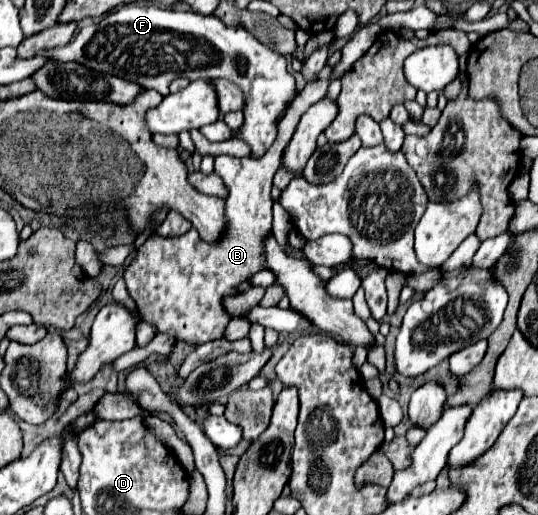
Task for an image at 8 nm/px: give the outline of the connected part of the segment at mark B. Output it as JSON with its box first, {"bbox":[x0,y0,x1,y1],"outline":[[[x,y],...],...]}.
{"bbox":[125,80,329,346],"outline":[[[319,80],[315,86],[305,86],[293,98],[279,128],[279,142],[275,142],[263,158],[215,158],[215,174],[221,176],[229,192],[225,198],[225,230],[215,242],[205,242],[199,232],[191,228],[173,238],[151,234],[135,250],[125,270],[127,290],[137,304],[141,320],[153,324],[157,334],[167,334],[175,342],[193,346],[225,336],[231,314],[225,310],[223,298],[239,294],[237,286],[265,268],[265,240],[271,236],[271,182],[281,166],[279,156],[283,154],[283,146],[287,146],[307,108],[319,98],[325,98],[327,84],[329,80]]]}

